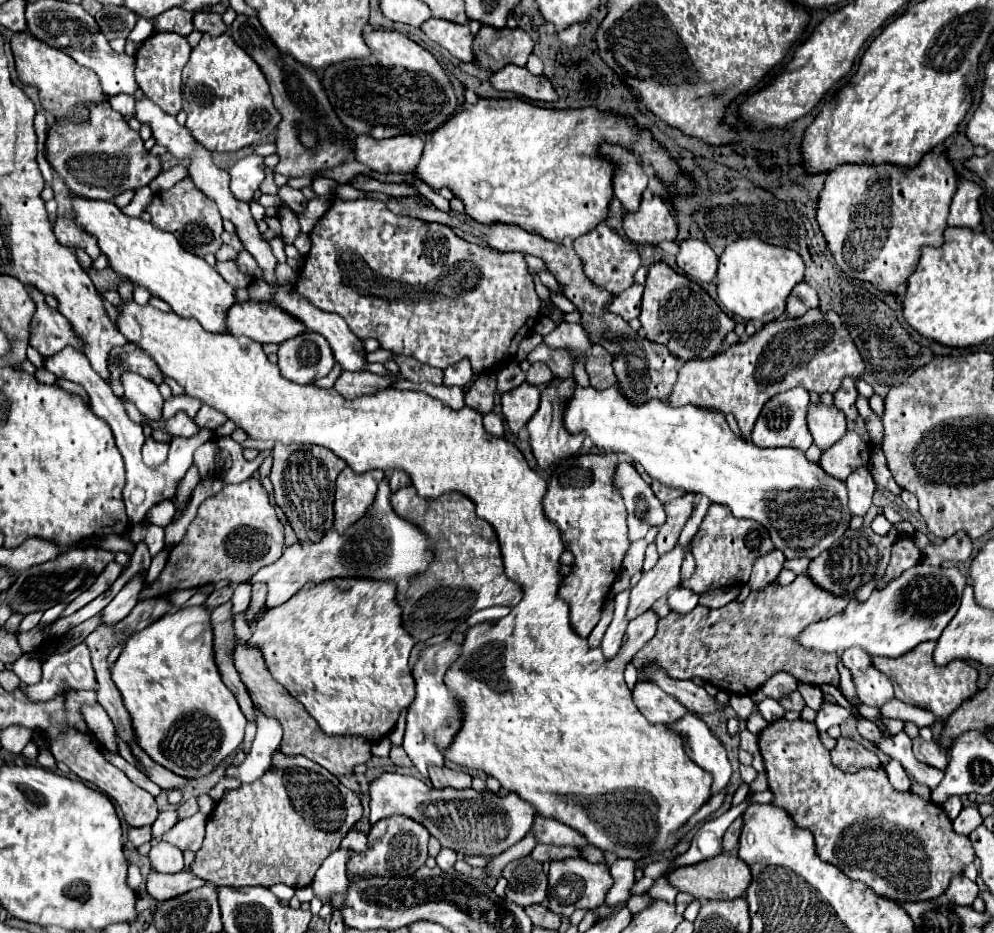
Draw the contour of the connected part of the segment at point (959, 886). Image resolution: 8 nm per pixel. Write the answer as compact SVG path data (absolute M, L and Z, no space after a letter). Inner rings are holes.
M956 875L946 889L946 897L956 905L972 905L978 897L978 885L964 875Z

